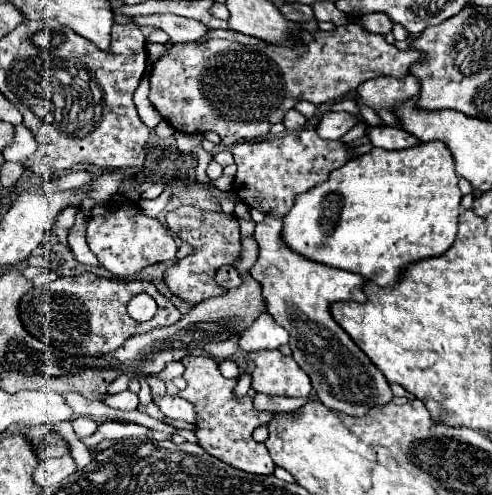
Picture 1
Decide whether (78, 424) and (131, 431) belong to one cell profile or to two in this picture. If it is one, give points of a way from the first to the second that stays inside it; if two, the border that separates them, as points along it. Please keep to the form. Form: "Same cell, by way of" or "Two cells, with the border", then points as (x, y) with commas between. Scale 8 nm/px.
Two cells, with the border (81, 438), (87, 438), (93, 435), (93, 433), (95, 433), (95, 431), (98, 429), (98, 424)

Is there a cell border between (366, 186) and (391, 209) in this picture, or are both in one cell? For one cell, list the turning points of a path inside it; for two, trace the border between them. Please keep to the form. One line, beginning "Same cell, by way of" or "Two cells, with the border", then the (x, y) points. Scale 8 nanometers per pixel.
Same cell, by way of (381, 193)

